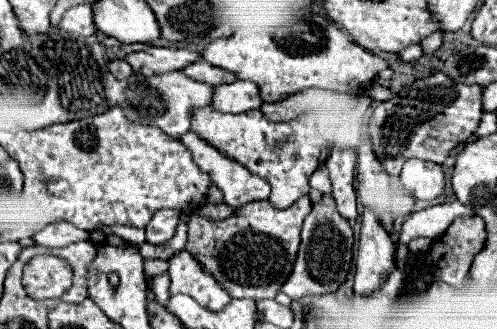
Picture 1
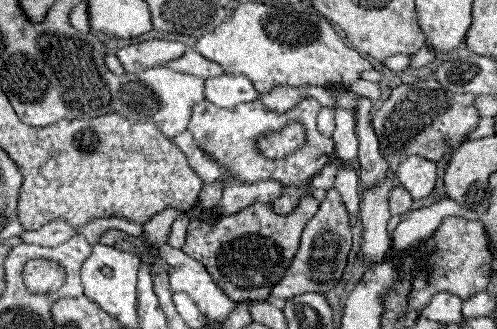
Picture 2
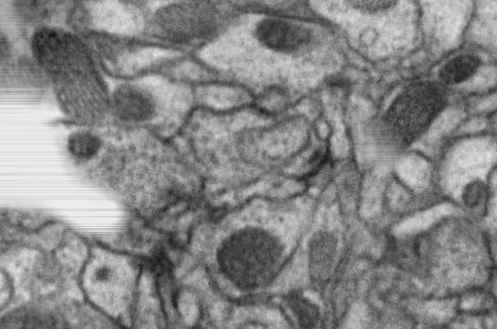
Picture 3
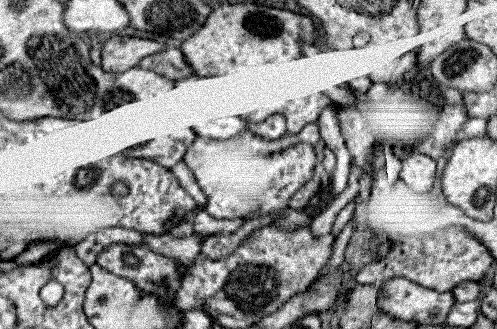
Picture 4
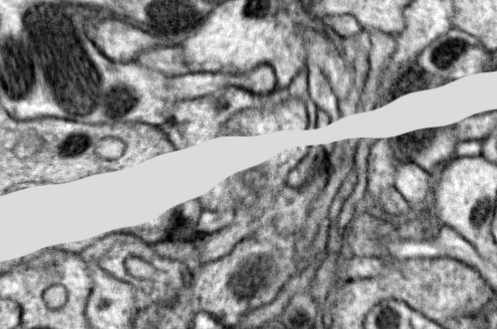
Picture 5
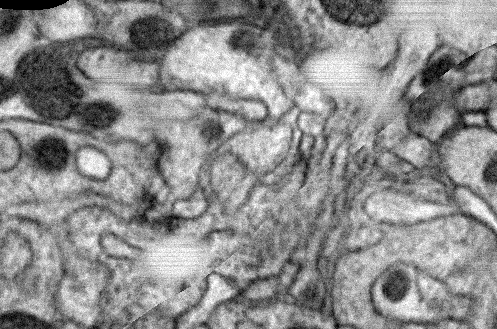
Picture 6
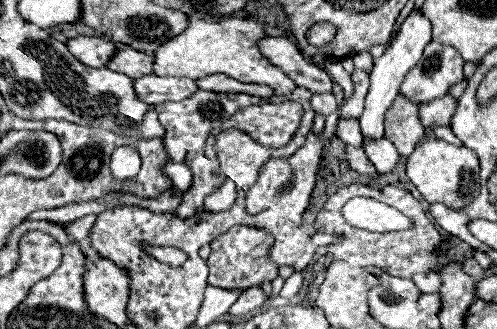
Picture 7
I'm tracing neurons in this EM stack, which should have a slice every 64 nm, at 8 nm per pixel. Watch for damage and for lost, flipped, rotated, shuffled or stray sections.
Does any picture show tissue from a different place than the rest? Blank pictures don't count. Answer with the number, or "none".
none

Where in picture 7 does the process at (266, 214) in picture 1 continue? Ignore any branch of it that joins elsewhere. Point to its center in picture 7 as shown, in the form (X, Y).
(239, 260)

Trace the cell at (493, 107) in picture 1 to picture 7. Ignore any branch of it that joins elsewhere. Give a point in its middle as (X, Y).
(440, 113)

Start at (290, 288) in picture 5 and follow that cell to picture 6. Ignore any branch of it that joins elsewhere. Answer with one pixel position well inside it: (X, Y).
(289, 273)

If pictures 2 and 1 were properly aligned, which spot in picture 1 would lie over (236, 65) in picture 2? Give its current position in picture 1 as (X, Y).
(237, 72)

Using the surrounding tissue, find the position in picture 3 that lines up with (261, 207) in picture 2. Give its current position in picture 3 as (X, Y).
(259, 203)

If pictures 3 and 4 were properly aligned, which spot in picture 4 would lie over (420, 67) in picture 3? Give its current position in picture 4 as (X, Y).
(423, 60)

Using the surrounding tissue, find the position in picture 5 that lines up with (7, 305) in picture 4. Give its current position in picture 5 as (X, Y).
(11, 306)

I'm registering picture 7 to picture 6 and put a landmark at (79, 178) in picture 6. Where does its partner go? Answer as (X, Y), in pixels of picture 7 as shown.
(112, 181)

